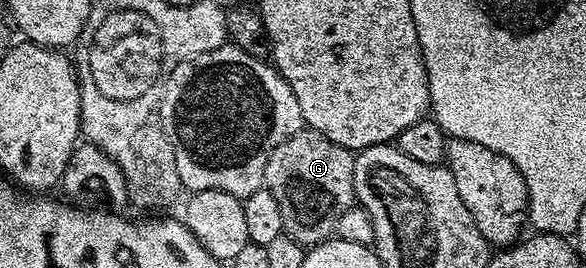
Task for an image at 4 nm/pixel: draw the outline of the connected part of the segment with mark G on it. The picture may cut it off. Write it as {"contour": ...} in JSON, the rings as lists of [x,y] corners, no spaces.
{"contour":[[[303,130],[292,134],[292,138],[280,142],[280,146],[272,150],[266,167],[264,187],[272,194],[272,198],[276,198],[276,203],[280,206],[280,215],[284,218],[285,235],[298,240],[303,246],[320,244],[335,235],[338,219],[356,204],[354,157],[355,153],[351,149],[340,146],[324,134],[313,130]]]}

